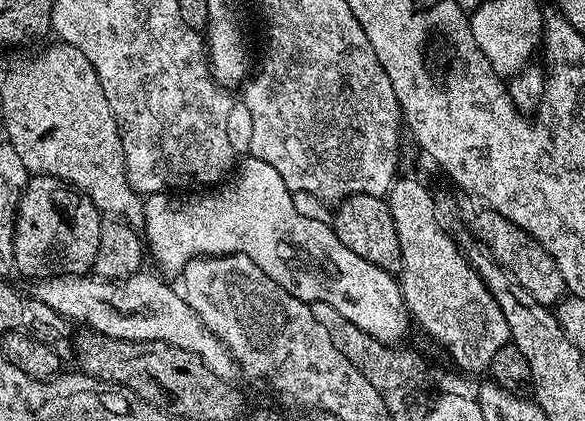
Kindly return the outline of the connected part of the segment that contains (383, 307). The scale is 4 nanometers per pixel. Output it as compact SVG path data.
M247 156L247 159L242 162L243 159L238 163L237 169L226 181L216 185L214 188L208 189L206 192L164 192L161 194L146 195L143 203L143 221L141 224L143 228L147 228L145 242L149 247L150 257L152 254L159 261L161 269L178 275L185 268L185 264L194 258L214 256L216 254L244 254L245 256L249 256L249 260L253 260L253 264L257 264L257 268L261 268L261 272L265 272L265 276L269 276L269 280L277 280L277 284L281 284L281 288L285 288L285 292L297 296L302 302L308 304L324 302L325 304L329 304L333 308L337 308L337 312L341 312L341 316L345 316L345 320L357 324L359 328L365 332L369 332L369 336L373 336L378 342L386 342L388 344L402 343L399 341L407 334L409 311L407 305L403 303L403 290L399 287L396 275L390 274L388 270L382 270L373 264L369 264L369 260L361 260L361 256L357 256L357 252L349 252L349 248L345 248L345 244L341 244L341 240L335 235L334 229L328 223L317 220L316 218L310 218L309 216L301 216L301 212L297 212L297 207L293 205L293 192L285 184L285 180L281 180L277 168L265 164L265 160L254 156Z

